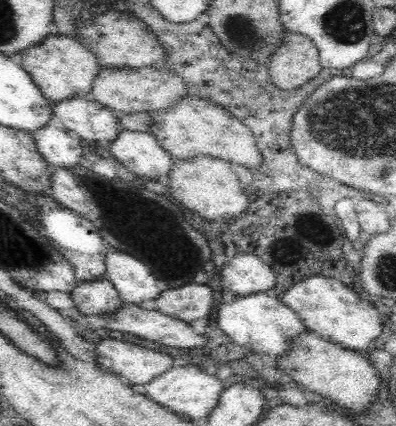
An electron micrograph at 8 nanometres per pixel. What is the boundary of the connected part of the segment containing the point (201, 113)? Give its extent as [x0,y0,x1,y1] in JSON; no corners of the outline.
[150,96,264,170]

